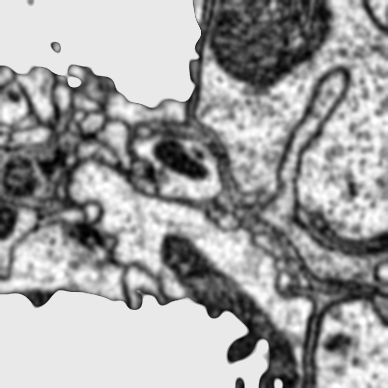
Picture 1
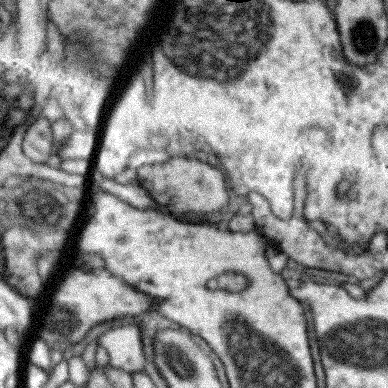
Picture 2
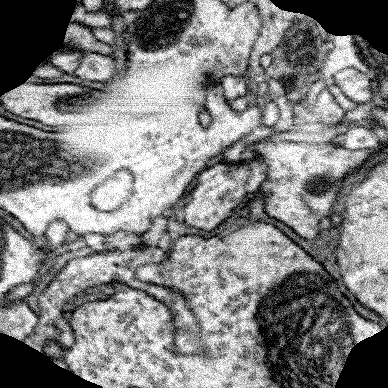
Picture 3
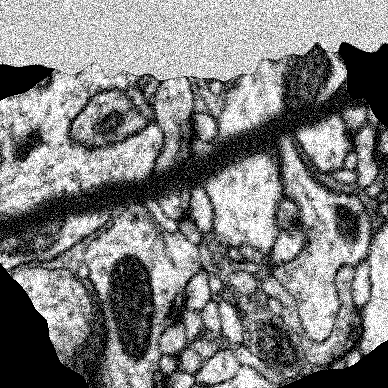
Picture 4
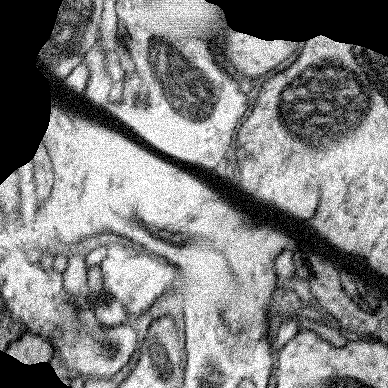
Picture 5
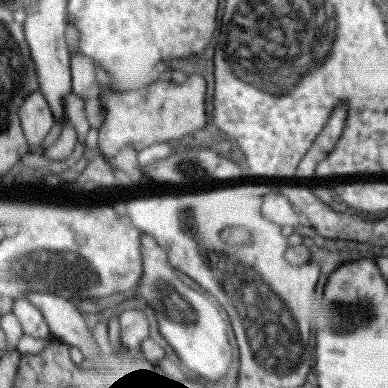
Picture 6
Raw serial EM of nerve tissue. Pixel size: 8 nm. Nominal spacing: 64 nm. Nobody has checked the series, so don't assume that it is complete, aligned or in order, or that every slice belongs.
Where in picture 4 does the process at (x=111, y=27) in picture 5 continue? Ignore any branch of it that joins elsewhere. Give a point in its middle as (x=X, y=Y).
(x=180, y=383)

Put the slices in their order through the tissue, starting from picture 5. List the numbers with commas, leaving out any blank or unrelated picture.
5, 4, 2, 3, 6, 1

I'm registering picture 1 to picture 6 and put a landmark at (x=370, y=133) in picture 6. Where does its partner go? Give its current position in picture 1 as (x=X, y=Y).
(x=364, y=114)

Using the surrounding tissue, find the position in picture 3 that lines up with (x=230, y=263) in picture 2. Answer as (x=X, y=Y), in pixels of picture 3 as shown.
(x=131, y=201)

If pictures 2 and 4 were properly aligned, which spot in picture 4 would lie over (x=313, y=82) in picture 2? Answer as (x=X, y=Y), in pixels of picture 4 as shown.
(x=33, y=172)

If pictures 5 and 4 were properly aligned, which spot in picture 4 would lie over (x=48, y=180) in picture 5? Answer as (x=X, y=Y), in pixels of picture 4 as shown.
(x=342, y=271)

